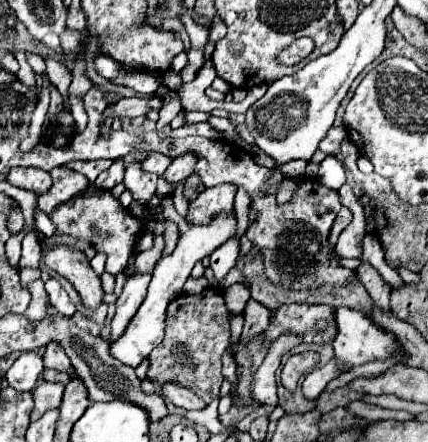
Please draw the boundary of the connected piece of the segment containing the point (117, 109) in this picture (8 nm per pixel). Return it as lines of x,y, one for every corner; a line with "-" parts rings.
142,96
142,98
122,98
114,104
108,104
102,118
138,118
142,114
148,114
150,110
160,110
162,108
162,98
156,96

